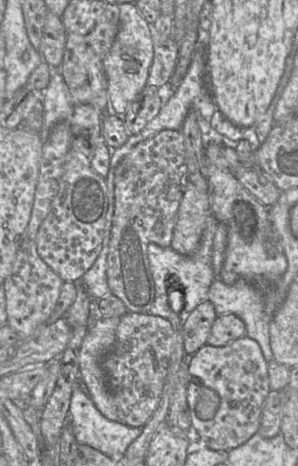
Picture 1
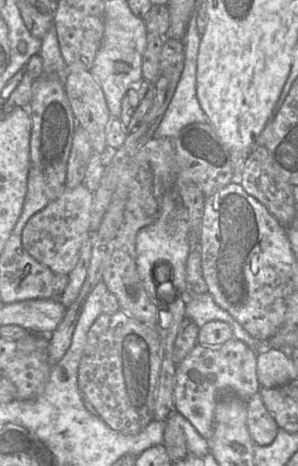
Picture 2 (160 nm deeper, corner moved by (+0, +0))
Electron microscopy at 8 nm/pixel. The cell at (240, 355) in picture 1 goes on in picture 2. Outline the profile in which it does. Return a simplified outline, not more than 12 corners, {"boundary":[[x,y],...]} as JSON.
{"boundary":[[196,344],[176,367],[174,410],[207,441],[222,395],[259,393],[257,352]]}

